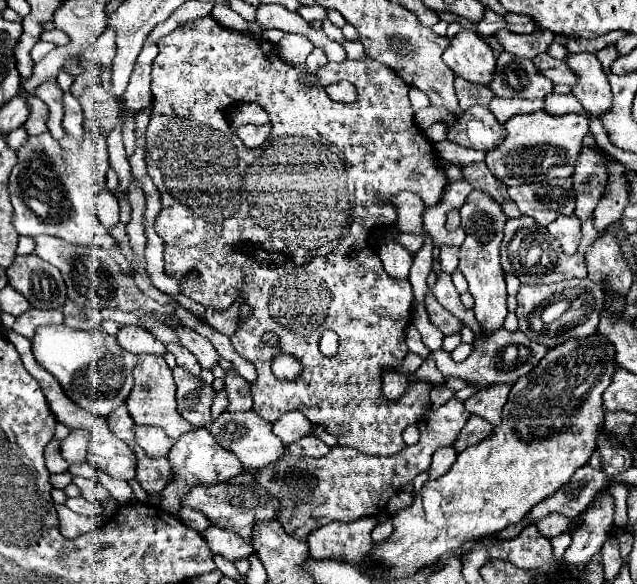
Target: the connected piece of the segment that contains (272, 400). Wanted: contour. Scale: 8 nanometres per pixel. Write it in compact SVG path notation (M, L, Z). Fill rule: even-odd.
M201 17L189 23L179 25L175 31L171 31L169 35L165 35L163 39L157 41L159 47L159 55L153 61L153 113L151 113L151 121L145 133L147 139L147 173L153 179L153 183L157 185L159 193L161 193L161 203L163 209L155 221L155 231L163 237L165 241L165 275L173 277L179 281L181 285L181 293L189 299L193 299L195 303L201 303L205 307L215 307L215 309L227 309L237 295L243 295L247 299L247 303L251 305L251 315L247 315L247 319L237 319L237 329L235 335L231 337L231 345L233 349L245 357L249 363L255 365L257 369L257 381L251 385L251 395L253 395L253 411L257 415L261 415L263 419L267 419L269 423L275 423L283 413L289 411L301 411L311 425L321 425L327 433L335 435L339 439L339 445L347 445L347 447L355 447L361 453L369 453L369 455L393 455L399 449L403 449L403 439L401 433L407 425L417 425L419 419L423 417L423 413L429 409L429 387L427 383L411 383L411 389L407 389L407 393L399 399L399 401L387 401L381 393L381 373L385 369L393 369L397 367L403 357L407 355L407 345L405 345L405 327L411 323L411 309L413 309L413 291L411 291L411 283L407 279L393 279L385 273L381 259L377 255L377 251L373 247L369 247L369 229L375 227L395 227L397 223L397 211L391 205L390 198L397 193L408 190L419 197L423 197L427 207L437 205L437 201L441 199L445 185L447 185L447 175L441 171L439 167L439 155L437 151L433 151L431 141L425 139L423 131L417 129L415 119L413 119L413 109L409 105L409 87L407 83L403 83L389 67L383 67L381 63L375 63L375 59L371 59L369 55L359 59L359 61L351 61L345 59L343 63L327 63L325 67L319 69L317 81L319 85L315 87L305 87L299 83L299 73L305 69L303 65L289 65L285 61L279 59L275 45L261 41L253 35L245 35L245 33L237 33L231 29L221 27L213 17ZM335 81L349 81L355 85L357 89L357 99L353 103L337 103L331 101L329 95L325 93L325 89L321 85L329 85ZM249 99L265 99L267 101L267 113L271 117L271 125L273 125L273 133L269 135L267 143L263 143L263 147L259 149L249 149L245 145L241 145L241 139L237 137L237 133L229 127L225 111L235 105L237 101L249 101ZM355 247L355 253L351 255L349 249ZM257 251L267 251L267 253L281 253L285 257L283 263L263 263L257 261L255 253ZM229 259L235 259L235 267L229 265ZM191 273L197 273L195 277L191 277ZM325 329L331 329L339 335L339 349L335 357L325 357L319 351L319 337ZM267 331L275 331L279 335L279 347L269 347L261 341L261 335ZM279 353L289 353L295 355L301 365L303 365L303 373L299 375L299 379L287 381L287 379L277 379L273 377L271 371L271 363L275 359L275 355Z

